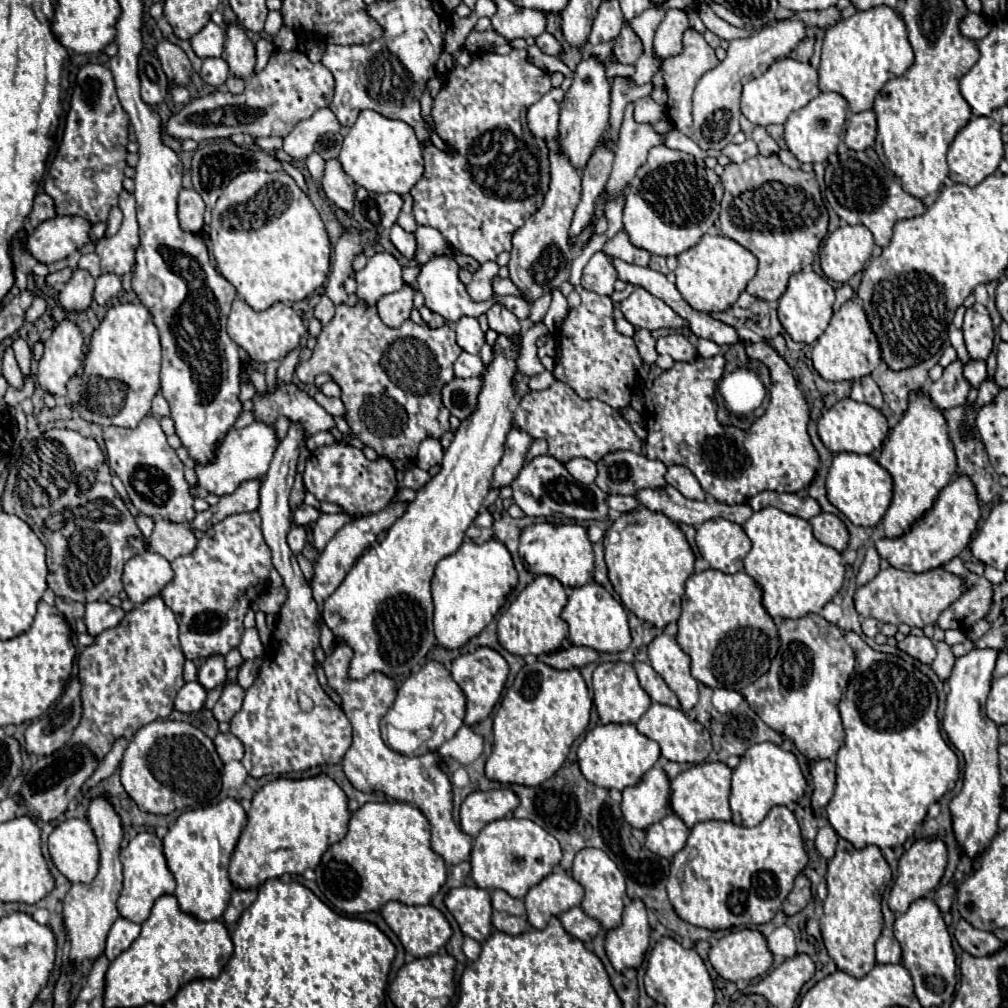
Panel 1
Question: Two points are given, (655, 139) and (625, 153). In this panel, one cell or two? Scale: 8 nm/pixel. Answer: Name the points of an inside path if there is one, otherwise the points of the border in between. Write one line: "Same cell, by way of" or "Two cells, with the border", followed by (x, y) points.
Same cell, by way of (639, 141)

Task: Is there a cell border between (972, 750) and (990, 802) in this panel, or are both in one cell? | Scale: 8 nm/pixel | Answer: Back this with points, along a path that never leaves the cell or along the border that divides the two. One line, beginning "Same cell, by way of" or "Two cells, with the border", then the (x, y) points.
Same cell, by way of (989, 774)

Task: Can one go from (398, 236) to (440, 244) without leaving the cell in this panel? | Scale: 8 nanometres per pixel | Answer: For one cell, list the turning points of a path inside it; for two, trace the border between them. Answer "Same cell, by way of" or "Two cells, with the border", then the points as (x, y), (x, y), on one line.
Two cells, with the border (406, 261), (414, 260), (414, 257), (417, 253), (417, 241), (415, 232)

